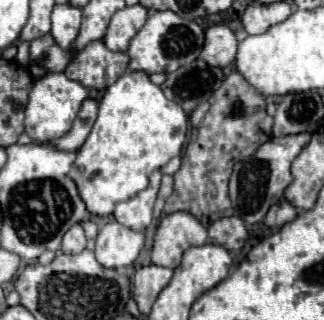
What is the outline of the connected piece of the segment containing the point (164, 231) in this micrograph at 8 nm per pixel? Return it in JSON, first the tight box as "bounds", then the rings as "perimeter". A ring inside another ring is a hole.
{"bounds":[152,212,208,268],"perimeter":[[[174,212],[160,220],[154,236],[152,262],[166,268],[176,268],[182,254],[192,246],[204,246],[208,232],[202,222],[188,212]]]}

